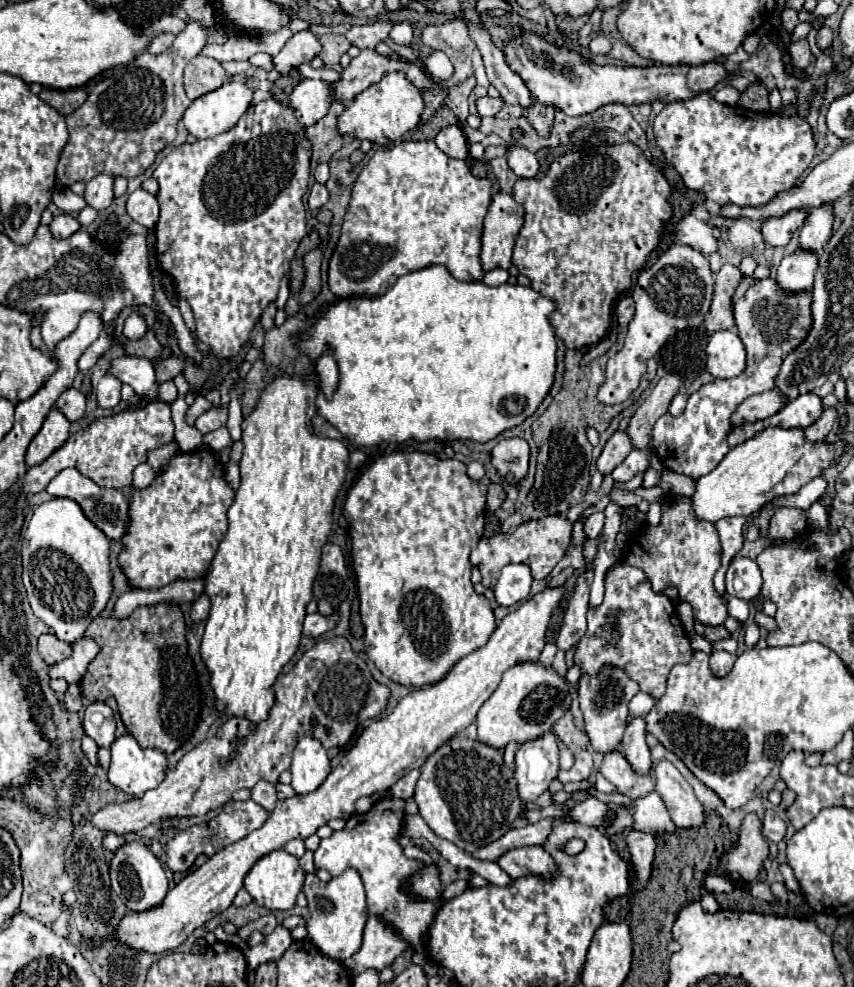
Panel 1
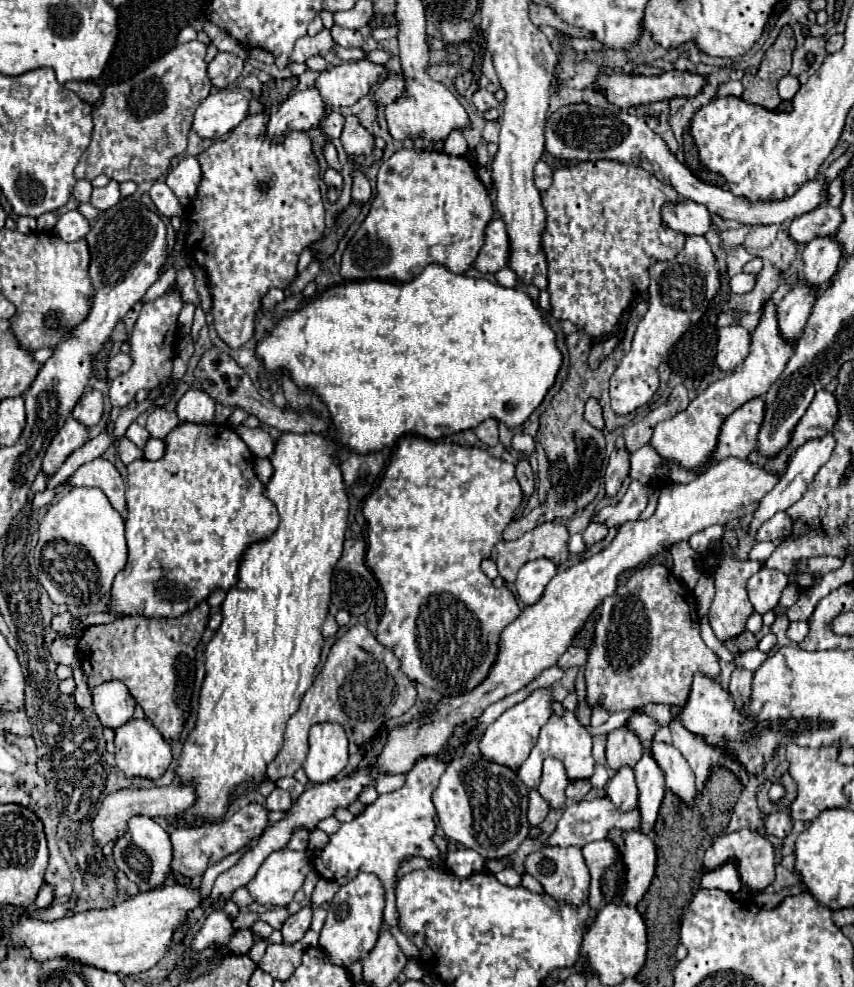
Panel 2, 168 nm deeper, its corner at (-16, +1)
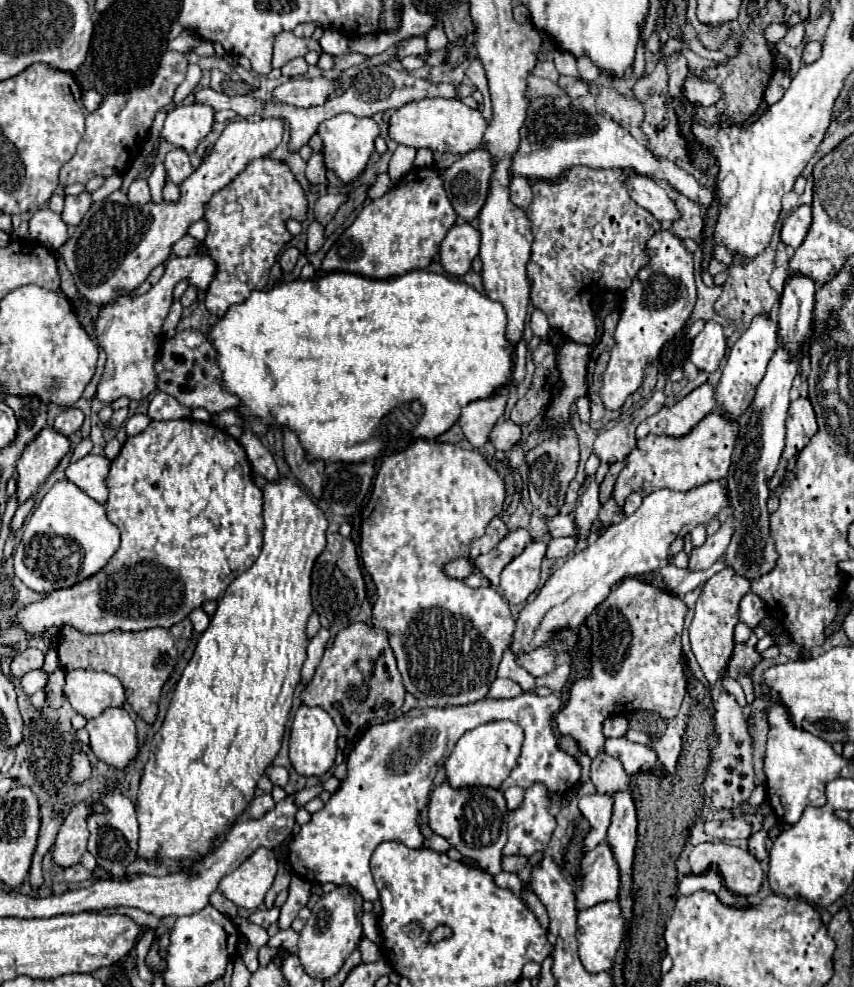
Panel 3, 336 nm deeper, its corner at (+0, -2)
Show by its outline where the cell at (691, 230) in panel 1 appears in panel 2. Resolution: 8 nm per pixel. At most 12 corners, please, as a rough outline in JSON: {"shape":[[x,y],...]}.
{"shape":[[688,199],[664,203],[662,219],[684,235],[704,235],[708,209]]}

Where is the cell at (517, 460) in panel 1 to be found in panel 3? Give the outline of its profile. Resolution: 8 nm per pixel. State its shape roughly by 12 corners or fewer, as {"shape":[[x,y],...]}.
{"shape":[[512,420],[494,426],[490,442],[508,452],[520,442],[520,426]]}

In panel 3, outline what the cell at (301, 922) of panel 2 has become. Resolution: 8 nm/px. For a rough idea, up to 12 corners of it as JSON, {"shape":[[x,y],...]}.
{"shape":[[294,874],[280,908],[280,930],[290,928],[310,898],[310,884]]}

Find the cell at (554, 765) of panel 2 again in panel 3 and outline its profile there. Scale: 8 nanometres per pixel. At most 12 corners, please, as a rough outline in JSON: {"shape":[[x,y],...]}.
{"shape":[[542,782],[510,812],[502,854],[544,850],[556,820]]}

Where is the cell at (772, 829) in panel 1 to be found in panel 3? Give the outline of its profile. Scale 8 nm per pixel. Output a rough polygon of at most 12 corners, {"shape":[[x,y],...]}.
{"shape":[[744,818],[706,822],[714,838],[750,838],[752,824]]}

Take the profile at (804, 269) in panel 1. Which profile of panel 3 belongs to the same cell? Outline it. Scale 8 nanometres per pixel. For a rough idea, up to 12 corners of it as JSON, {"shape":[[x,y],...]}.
{"shape":[[754,316],[734,344],[716,398],[728,418],[752,390],[778,346],[778,322]]}

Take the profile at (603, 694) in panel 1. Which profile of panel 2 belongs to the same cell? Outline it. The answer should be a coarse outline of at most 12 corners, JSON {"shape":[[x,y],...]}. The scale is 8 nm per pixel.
{"shape":[[628,727],[608,733],[606,765],[634,767],[642,743]]}

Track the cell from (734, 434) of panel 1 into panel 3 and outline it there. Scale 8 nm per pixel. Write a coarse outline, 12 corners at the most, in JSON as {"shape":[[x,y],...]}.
{"shape":[[808,398],[792,400],[786,422],[786,446],[768,482],[780,486],[786,464],[816,432]]}

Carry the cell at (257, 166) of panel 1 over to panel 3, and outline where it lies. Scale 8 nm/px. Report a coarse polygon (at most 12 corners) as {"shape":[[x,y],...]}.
{"shape":[[248,162],[204,210],[224,316],[268,284],[308,200],[286,162]]}

